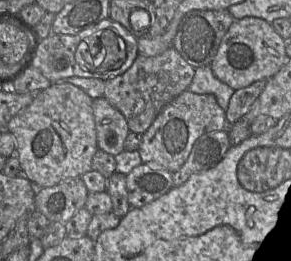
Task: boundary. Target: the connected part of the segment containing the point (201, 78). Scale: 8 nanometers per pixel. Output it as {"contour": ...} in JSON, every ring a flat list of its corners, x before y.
{"contour":[[210,66,195,69,195,75,188,90,196,94,214,95,217,103,225,112,228,109,230,98,235,92,233,88,220,81,214,75]]}

